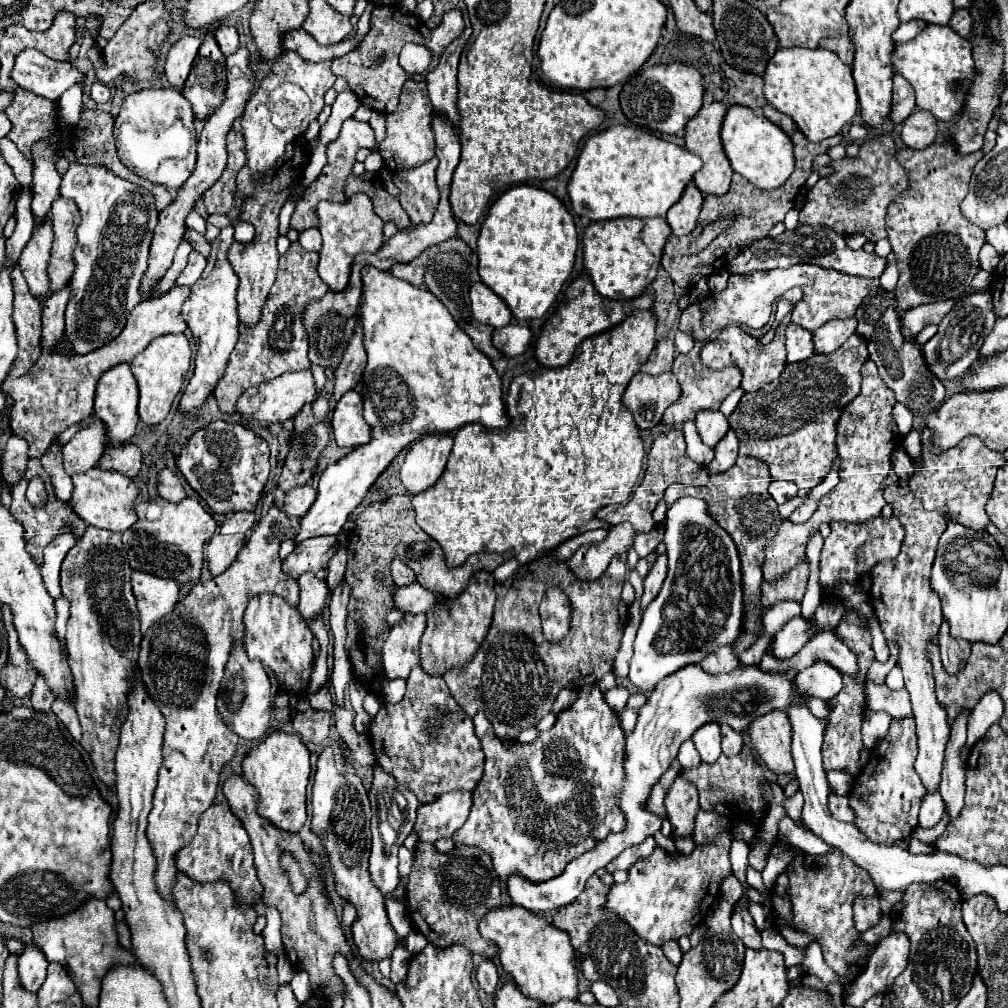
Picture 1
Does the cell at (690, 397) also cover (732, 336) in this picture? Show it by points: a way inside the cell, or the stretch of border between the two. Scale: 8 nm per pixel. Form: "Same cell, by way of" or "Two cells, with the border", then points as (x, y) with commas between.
Two cells, with the border (705, 343), (705, 346), (701, 349), (700, 352), (701, 363), (712, 370), (723, 370), (730, 367), (739, 369), (742, 375), (740, 387)

